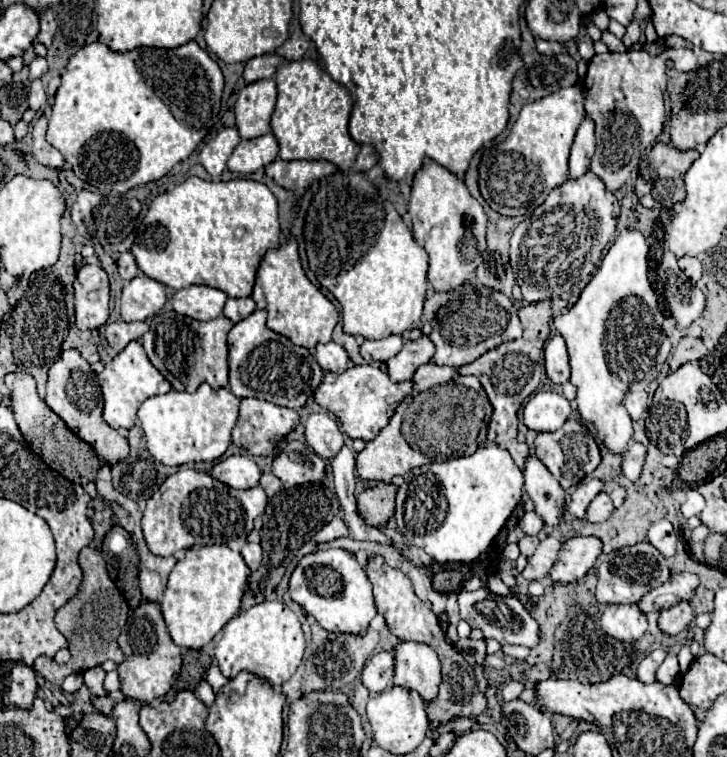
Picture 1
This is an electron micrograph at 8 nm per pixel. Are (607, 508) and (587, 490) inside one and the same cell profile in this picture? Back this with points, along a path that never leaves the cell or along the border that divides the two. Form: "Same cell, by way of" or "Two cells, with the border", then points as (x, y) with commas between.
Two cells, with the border (585, 520), (586, 511), (588, 510), (590, 503), (592, 503), (596, 495), (600, 494), (600, 491), (604, 490)

